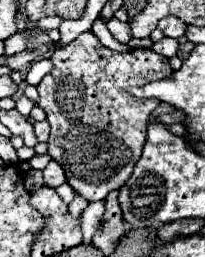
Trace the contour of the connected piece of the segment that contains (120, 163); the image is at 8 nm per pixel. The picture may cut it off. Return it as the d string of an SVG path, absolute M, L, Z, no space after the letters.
M87 30L69 46L51 52L53 70L39 82L39 102L51 124L49 156L65 168L67 184L85 200L105 200L109 192L121 188L147 142L147 120L157 108L157 100L137 100L129 96L131 86L163 80L173 74L169 60L151 48L113 52Z

